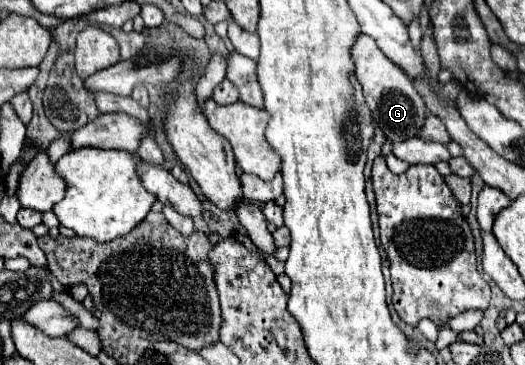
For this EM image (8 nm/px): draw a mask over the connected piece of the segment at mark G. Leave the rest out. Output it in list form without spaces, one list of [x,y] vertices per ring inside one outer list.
[[[361,33],[355,39],[351,47],[351,59],[355,63],[355,73],[363,87],[367,107],[371,109],[371,117],[389,139],[383,145],[383,153],[387,155],[391,151],[391,141],[401,141],[401,139],[419,135],[419,129],[423,127],[423,121],[425,121],[425,103],[415,91],[413,81],[403,73],[399,65],[391,63],[391,59],[383,55],[383,51],[377,47],[377,43],[371,37]]]

